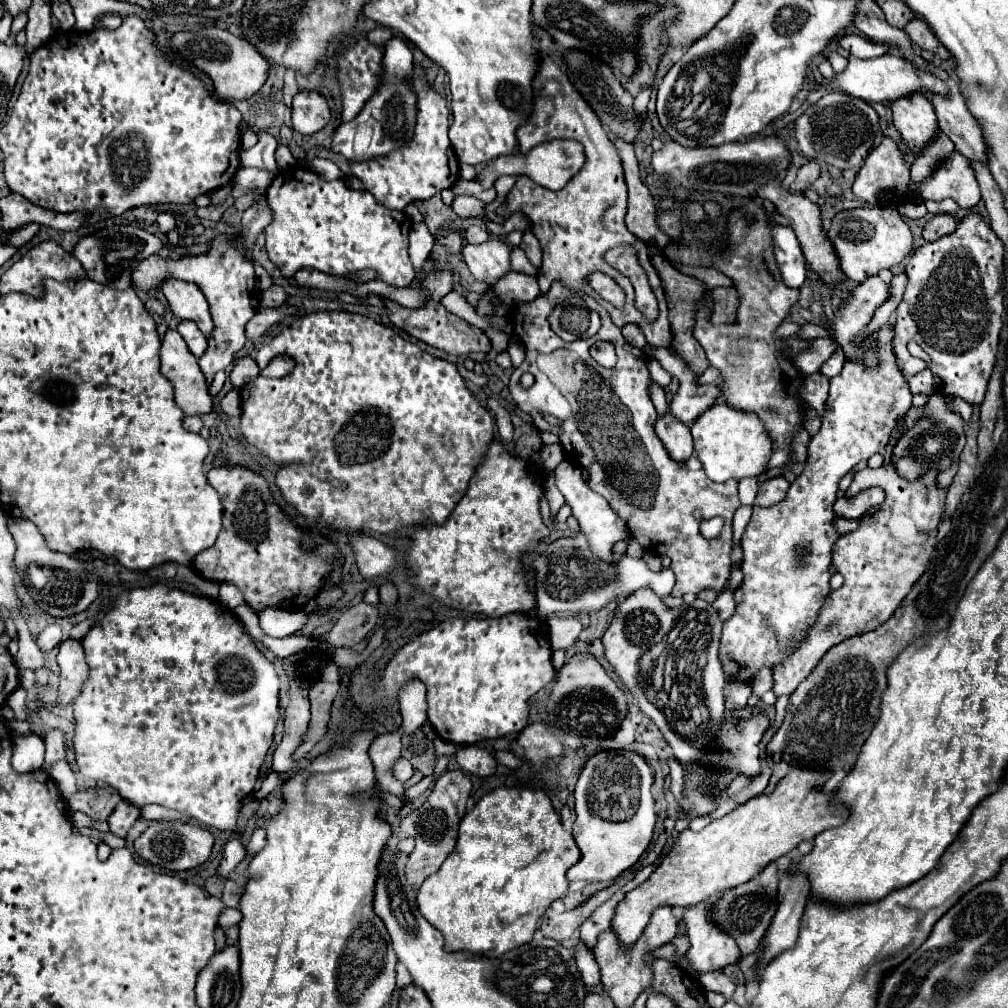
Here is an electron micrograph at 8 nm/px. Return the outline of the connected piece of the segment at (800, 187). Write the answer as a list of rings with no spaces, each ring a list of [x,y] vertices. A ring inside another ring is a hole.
[[[806,162],[800,170],[798,170],[798,176],[796,180],[790,184],[790,190],[792,192],[804,192],[806,188],[810,188],[820,176],[820,166],[816,162]]]

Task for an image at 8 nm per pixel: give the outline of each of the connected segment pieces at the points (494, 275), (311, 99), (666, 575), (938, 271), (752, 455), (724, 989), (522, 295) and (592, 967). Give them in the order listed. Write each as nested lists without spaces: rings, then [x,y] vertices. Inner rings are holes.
[[[490,238],[484,244],[466,244],[462,256],[478,282],[494,286],[510,270],[510,252],[512,248],[506,242]]]
[[[302,90],[292,100],[292,128],[300,134],[320,132],[330,120],[328,100],[320,92]]]
[[[662,570],[660,574],[654,574],[650,572],[648,574],[648,580],[646,584],[662,598],[662,596],[668,596],[674,588],[674,572],[672,570]]]
[[[968,214],[956,228],[956,232],[928,242],[918,248],[910,262],[906,264],[908,286],[904,298],[896,310],[898,320],[894,324],[894,354],[902,362],[904,376],[914,376],[920,370],[930,370],[938,392],[946,396],[964,398],[970,404],[982,404],[988,376],[992,374],[996,362],[996,348],[1000,342],[1002,330],[1002,298],[1004,298],[1004,246],[1000,244],[998,236],[992,234],[990,226],[982,222],[978,214]],[[908,342],[916,342],[924,352],[926,360],[916,358],[908,352]]]
[[[718,402],[708,408],[692,426],[694,450],[708,474],[714,482],[726,482],[730,478],[742,480],[746,476],[762,476],[768,470],[768,460],[772,456],[772,438],[764,422],[754,412],[744,412],[728,406],[726,402]]]
[[[704,972],[700,974],[700,984],[706,988],[706,990],[714,990],[714,992],[720,992],[728,998],[732,998],[732,992],[734,992],[734,982],[724,974],[724,972]]]
[[[508,272],[508,276],[504,276],[504,280],[500,280],[500,284],[496,284],[496,288],[492,288],[492,290],[496,290],[496,296],[504,304],[532,302],[532,300],[536,300],[538,282],[536,282],[536,278],[532,278],[528,274]]]
[[[584,942],[574,946],[576,952],[576,966],[582,974],[582,980],[586,986],[596,986],[600,982],[600,972],[598,972],[598,964],[592,956],[592,948],[588,948]]]

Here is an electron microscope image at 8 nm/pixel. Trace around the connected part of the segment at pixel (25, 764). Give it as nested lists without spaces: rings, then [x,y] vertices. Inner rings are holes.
[[[30,732],[14,738],[12,766],[16,772],[34,772],[44,764],[44,740],[42,736]]]

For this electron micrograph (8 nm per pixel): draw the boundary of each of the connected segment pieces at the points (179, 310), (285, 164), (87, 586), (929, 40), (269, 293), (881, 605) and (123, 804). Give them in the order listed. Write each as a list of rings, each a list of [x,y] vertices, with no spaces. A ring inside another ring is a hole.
[[[166,278],[162,282],[162,294],[166,296],[174,316],[196,322],[200,332],[206,336],[212,332],[212,318],[210,318],[208,302],[194,282]]]
[[[278,146],[278,150],[276,150],[276,162],[278,162],[278,166],[282,170],[296,166],[296,160],[292,158],[292,154],[290,154],[290,150],[286,146]]]
[[[8,518],[8,530],[16,542],[14,564],[22,576],[22,584],[28,588],[34,604],[52,616],[72,616],[84,612],[98,596],[98,582],[80,568],[80,562],[68,554],[52,552],[40,530],[24,518]]]
[[[912,20],[912,22],[908,22],[908,26],[904,28],[904,32],[910,36],[912,44],[938,54],[942,60],[950,60],[952,58],[950,52],[940,44],[940,40],[936,38],[936,34],[930,30],[930,26],[924,20]]]
[[[272,286],[266,292],[262,292],[260,298],[260,306],[262,308],[278,308],[282,306],[287,300],[287,294],[280,288],[280,286]]]
[[[892,460],[880,468],[864,468],[854,474],[846,490],[846,498],[856,496],[866,488],[882,488],[886,498],[860,516],[860,526],[854,532],[840,536],[832,550],[832,564],[844,576],[844,586],[830,592],[820,608],[818,620],[808,628],[802,644],[780,664],[774,664],[774,694],[792,694],[798,684],[816,668],[820,658],[842,640],[864,634],[884,624],[900,602],[908,596],[912,584],[924,574],[936,546],[938,524],[946,508],[946,490],[936,486],[938,470],[924,472],[918,480],[908,482],[898,472]]]
[[[120,800],[120,804],[114,808],[114,812],[108,818],[110,832],[114,832],[116,836],[124,838],[138,818],[140,818],[140,808],[130,804],[130,802],[126,802],[126,800]]]

